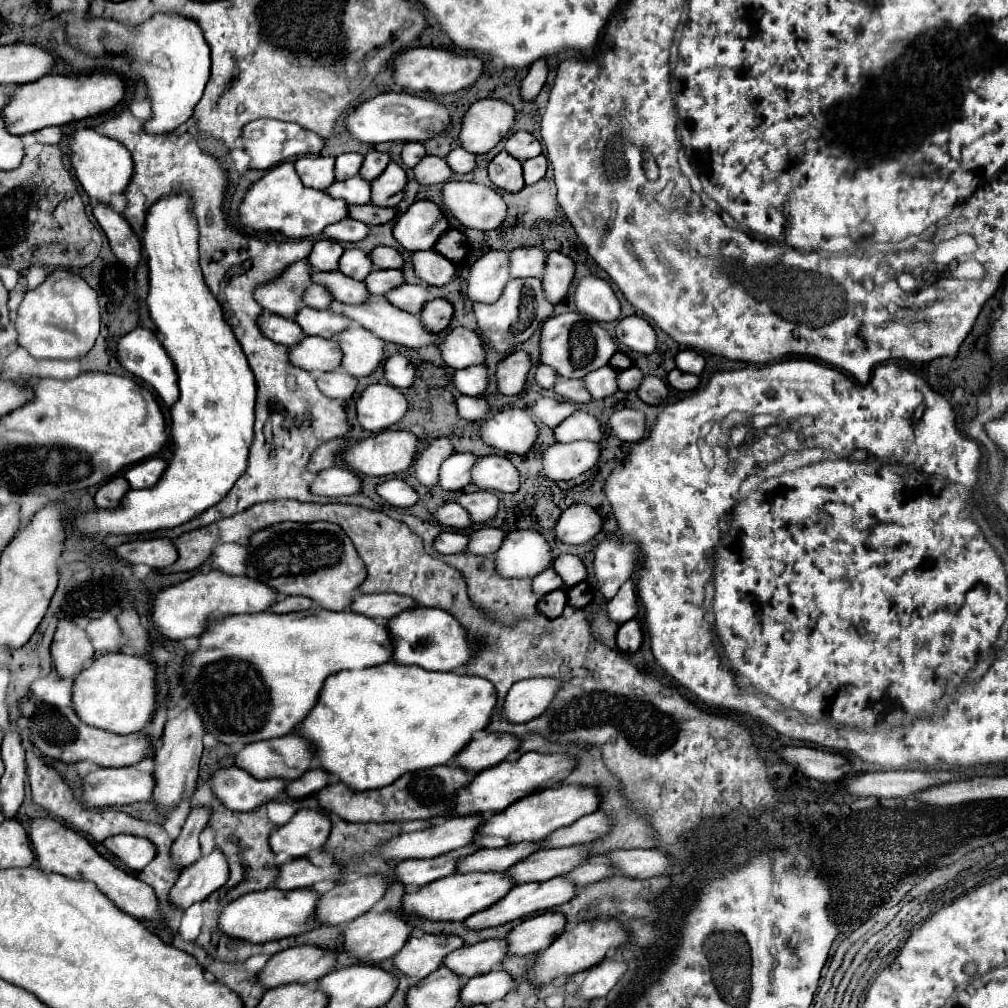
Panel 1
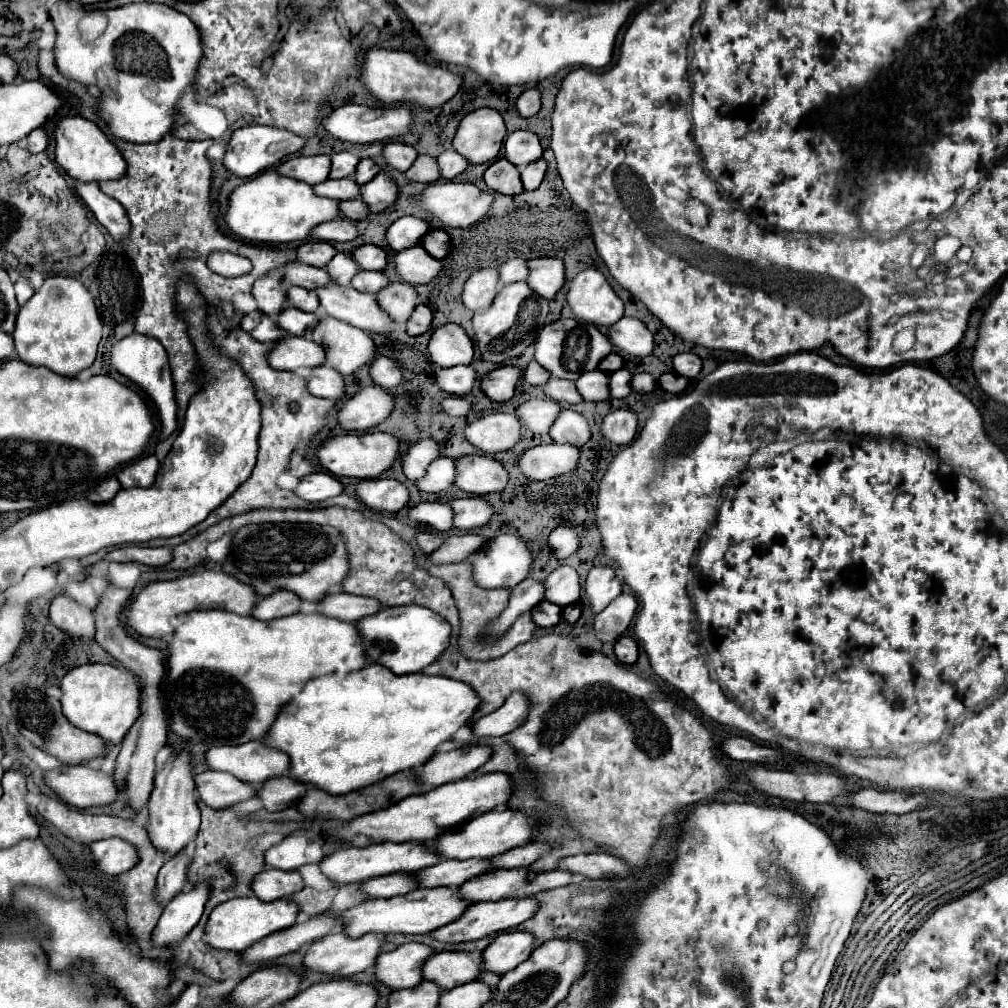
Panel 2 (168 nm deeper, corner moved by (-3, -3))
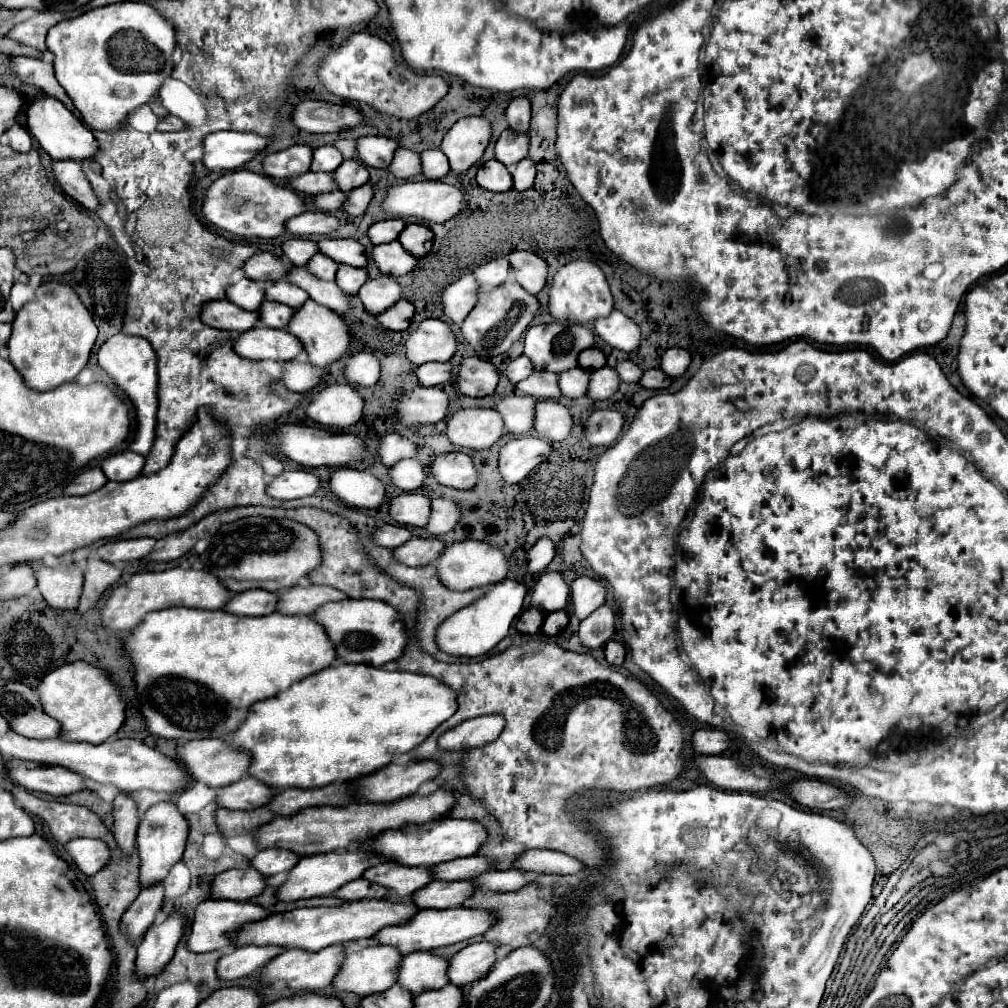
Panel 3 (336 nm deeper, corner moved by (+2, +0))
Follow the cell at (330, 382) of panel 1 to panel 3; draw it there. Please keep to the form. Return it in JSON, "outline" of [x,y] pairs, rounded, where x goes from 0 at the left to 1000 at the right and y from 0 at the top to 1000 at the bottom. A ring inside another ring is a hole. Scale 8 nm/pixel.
{"outline":[[[291,356],[283,360],[283,384],[287,384],[293,390],[305,390],[303,386],[313,386],[318,380],[320,366],[311,364],[307,358]]]}

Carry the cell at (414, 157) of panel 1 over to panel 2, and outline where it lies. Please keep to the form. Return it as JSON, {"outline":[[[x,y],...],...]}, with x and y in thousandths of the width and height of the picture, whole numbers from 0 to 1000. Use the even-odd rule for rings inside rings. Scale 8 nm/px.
{"outline":[[[385,141],[385,143],[381,143],[379,155],[381,155],[381,159],[383,159],[389,167],[393,167],[393,169],[397,169],[397,171],[403,171],[403,169],[409,165],[409,161],[411,161],[411,157],[415,155],[415,151],[413,151],[409,145],[405,145],[405,143]]]}

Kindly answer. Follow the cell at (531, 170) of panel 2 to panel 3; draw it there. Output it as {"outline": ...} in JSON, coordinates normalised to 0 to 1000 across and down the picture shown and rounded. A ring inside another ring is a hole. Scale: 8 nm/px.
{"outline":[[[519,158],[515,160],[509,168],[507,168],[507,174],[509,174],[509,188],[513,189],[521,189],[529,184],[531,180],[531,162],[527,158]]]}

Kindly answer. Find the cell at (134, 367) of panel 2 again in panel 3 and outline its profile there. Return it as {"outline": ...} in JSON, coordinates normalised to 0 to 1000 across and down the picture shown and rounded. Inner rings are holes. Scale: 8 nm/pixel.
{"outline":[[[116,330],[110,336],[106,336],[98,350],[96,350],[96,360],[100,366],[104,366],[112,378],[126,390],[130,400],[134,402],[136,410],[136,430],[134,436],[130,438],[128,445],[146,451],[154,439],[154,424],[156,424],[156,404],[158,404],[158,394],[156,394],[156,352],[150,344],[150,340],[142,334],[130,334],[124,330]]]}

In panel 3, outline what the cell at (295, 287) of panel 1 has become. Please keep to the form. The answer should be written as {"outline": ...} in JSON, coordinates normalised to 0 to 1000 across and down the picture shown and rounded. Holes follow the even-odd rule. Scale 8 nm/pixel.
{"outline":[[[239,277],[237,281],[227,285],[225,297],[245,309],[257,309],[263,291],[261,291],[261,283],[251,279],[251,277]]]}

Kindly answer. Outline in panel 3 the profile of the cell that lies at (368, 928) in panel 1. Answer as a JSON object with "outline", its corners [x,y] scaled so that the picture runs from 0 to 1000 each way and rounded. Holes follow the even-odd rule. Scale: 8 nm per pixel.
{"outline":[[[340,938],[322,939],[318,943],[299,943],[299,941],[283,941],[281,947],[275,947],[259,965],[261,975],[273,975],[275,971],[281,971],[291,983],[320,983],[330,975],[330,967],[338,961],[338,951],[342,949]]]}

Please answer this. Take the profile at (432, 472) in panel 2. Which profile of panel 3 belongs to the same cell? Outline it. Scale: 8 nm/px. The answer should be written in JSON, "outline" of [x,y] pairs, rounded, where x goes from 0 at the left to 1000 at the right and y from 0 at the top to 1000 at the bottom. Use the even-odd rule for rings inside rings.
{"outline":[[[400,455],[386,467],[388,479],[394,481],[400,487],[416,485],[424,473],[424,461],[420,461],[414,455]]]}

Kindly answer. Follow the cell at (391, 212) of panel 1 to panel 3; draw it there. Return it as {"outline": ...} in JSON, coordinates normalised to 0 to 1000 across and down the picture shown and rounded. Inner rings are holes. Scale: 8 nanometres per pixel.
{"outline":[[[332,188],[332,189],[326,189],[326,191],[318,191],[313,195],[313,203],[318,207],[318,209],[336,209],[342,201],[344,193],[338,189],[338,188]]]}

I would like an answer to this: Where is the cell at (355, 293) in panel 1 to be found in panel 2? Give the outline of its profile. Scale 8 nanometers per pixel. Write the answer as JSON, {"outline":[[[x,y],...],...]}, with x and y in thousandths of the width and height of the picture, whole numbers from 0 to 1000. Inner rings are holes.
{"outline":[[[296,258],[284,260],[278,268],[282,272],[282,280],[288,280],[290,284],[298,284],[298,286],[304,286],[304,288],[312,288],[315,284],[327,282],[327,274],[323,272],[321,266],[304,264]]]}

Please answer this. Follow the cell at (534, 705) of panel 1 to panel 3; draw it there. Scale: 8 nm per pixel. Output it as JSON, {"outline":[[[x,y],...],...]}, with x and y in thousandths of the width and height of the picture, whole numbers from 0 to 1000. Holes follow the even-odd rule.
{"outline":[[[477,709],[463,713],[461,717],[455,717],[453,721],[441,725],[436,731],[438,743],[451,743],[451,745],[463,745],[469,741],[483,739],[493,733],[493,729],[501,721],[499,709]]]}

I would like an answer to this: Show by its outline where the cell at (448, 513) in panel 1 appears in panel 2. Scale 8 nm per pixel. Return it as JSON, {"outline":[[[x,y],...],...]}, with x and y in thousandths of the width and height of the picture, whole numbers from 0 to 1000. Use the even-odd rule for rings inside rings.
{"outline":[[[417,498],[407,504],[405,514],[419,524],[429,524],[435,528],[448,524],[448,506],[444,500],[437,498]]]}

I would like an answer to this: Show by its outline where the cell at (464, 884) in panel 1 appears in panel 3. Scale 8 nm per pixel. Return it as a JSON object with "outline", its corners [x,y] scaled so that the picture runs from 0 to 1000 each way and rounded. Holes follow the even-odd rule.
{"outline":[[[364,892],[364,894],[344,894],[336,900],[313,900],[313,902],[291,902],[285,906],[273,906],[257,916],[247,916],[241,920],[241,924],[235,928],[237,938],[277,938],[283,941],[297,939],[303,943],[316,943],[326,938],[360,932],[360,930],[372,930],[374,924],[388,918],[398,918],[410,912],[414,906],[414,898],[404,892]],[[257,928],[257,930],[251,930]]]}

